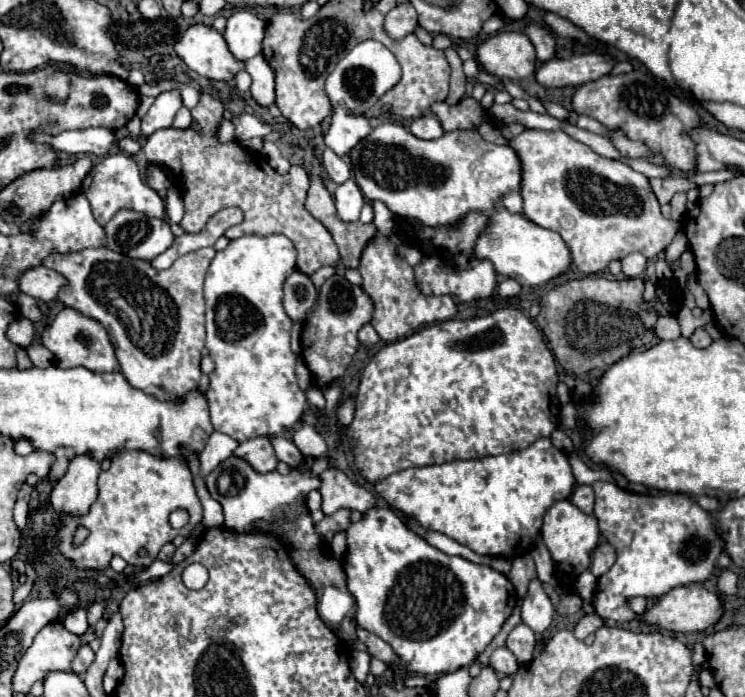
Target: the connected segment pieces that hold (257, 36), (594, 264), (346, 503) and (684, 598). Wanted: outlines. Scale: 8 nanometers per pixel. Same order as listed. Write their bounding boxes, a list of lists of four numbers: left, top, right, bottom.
[[223,10,265,62],[511,130,679,274],[319,466,375,514],[637,584,721,632]]

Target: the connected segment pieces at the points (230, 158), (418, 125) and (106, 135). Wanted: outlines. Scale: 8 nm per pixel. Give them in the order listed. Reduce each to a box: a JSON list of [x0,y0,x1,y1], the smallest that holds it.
[[143,90,339,276],[409,114,443,140],[33,128,115,156]]

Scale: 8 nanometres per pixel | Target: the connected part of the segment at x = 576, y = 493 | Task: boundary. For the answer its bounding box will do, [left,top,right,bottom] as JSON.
[571,486,595,514]

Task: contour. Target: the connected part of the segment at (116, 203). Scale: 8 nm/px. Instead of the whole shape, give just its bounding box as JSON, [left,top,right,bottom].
[81,154,165,226]

